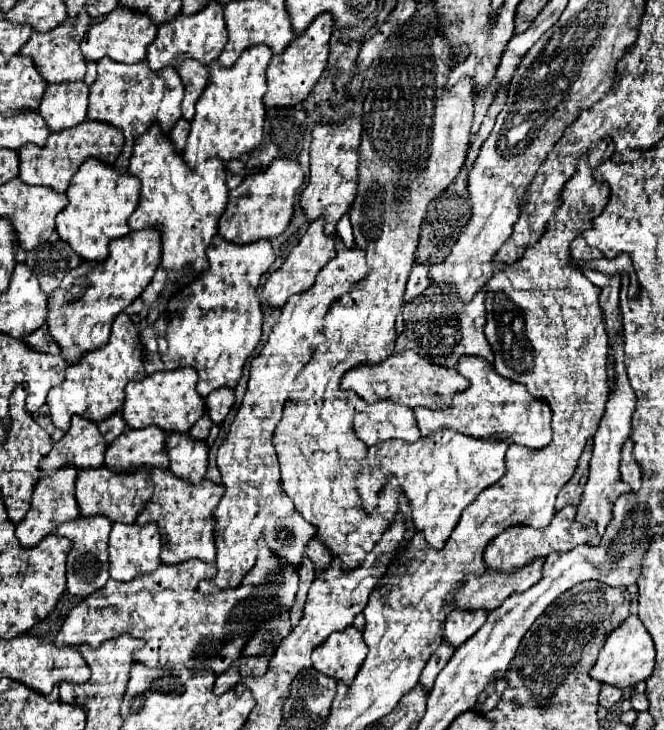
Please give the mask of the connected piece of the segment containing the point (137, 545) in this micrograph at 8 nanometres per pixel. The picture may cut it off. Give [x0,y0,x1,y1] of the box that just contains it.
[109,521,161,581]

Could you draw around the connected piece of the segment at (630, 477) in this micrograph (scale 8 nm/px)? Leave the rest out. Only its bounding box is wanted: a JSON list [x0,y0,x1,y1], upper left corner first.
[621,439,641,491]

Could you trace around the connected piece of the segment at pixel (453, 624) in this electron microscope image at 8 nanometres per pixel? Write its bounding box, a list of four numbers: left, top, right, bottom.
[445,609,485,647]

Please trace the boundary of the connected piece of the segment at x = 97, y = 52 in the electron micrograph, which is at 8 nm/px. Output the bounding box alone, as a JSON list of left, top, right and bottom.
[81,5,157,63]

